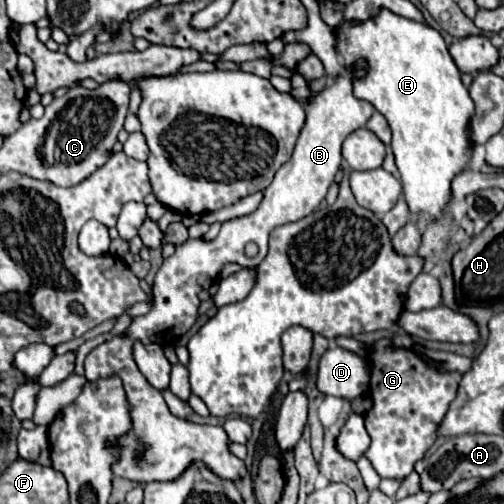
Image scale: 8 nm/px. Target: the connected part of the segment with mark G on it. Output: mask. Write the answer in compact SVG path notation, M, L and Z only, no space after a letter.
M392 338L372 342L368 350L372 410L366 412L364 422L372 444L364 456L382 478L402 482L436 442L436 428L440 428L440 420L444 420L448 406L456 396L462 374L436 370L414 350L392 346Z

